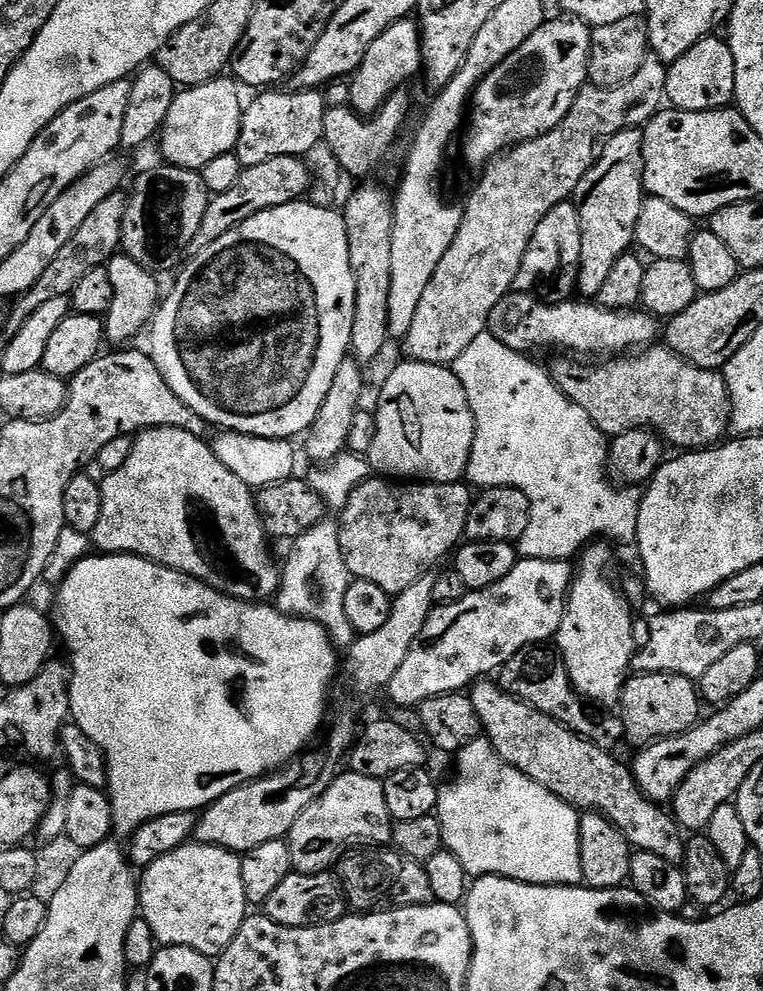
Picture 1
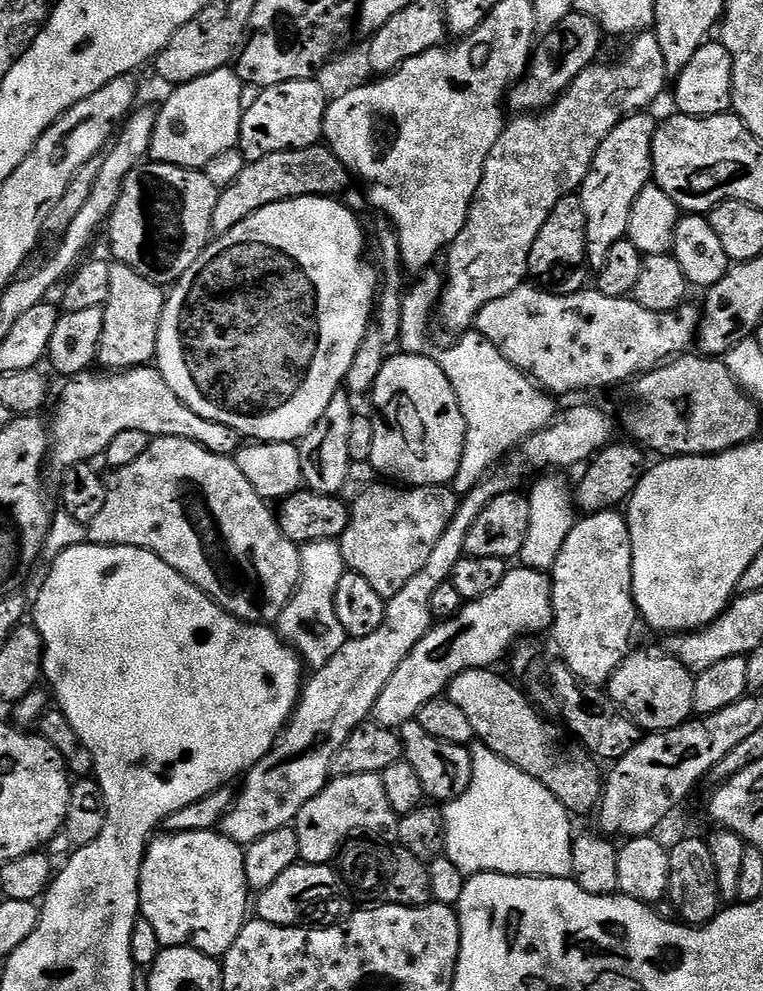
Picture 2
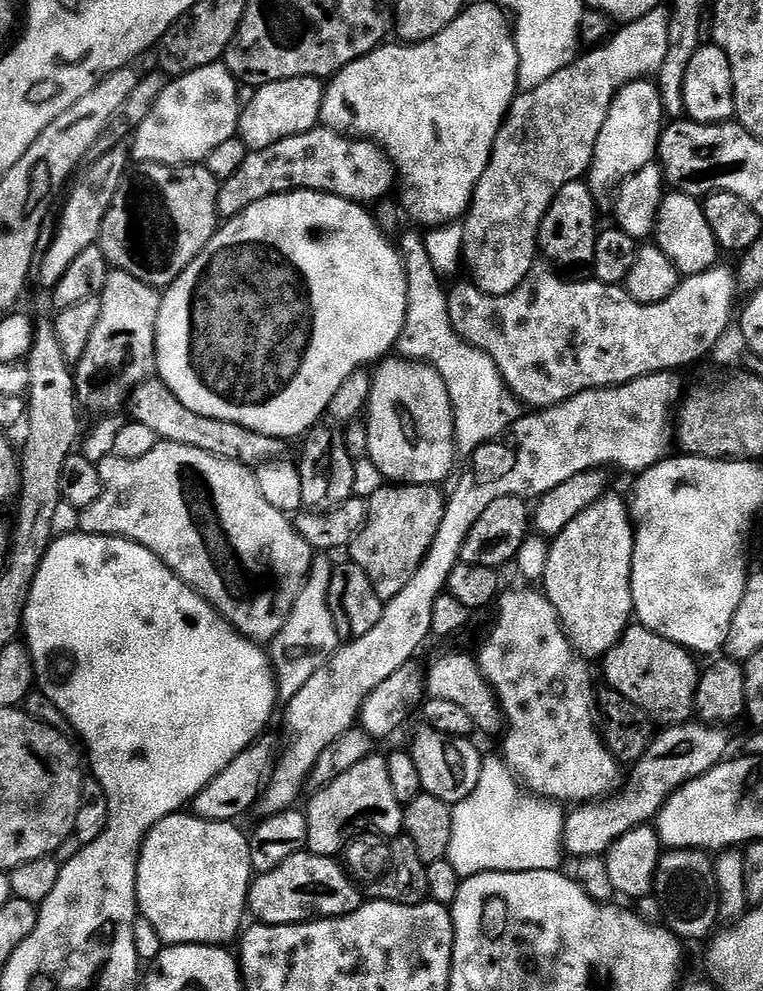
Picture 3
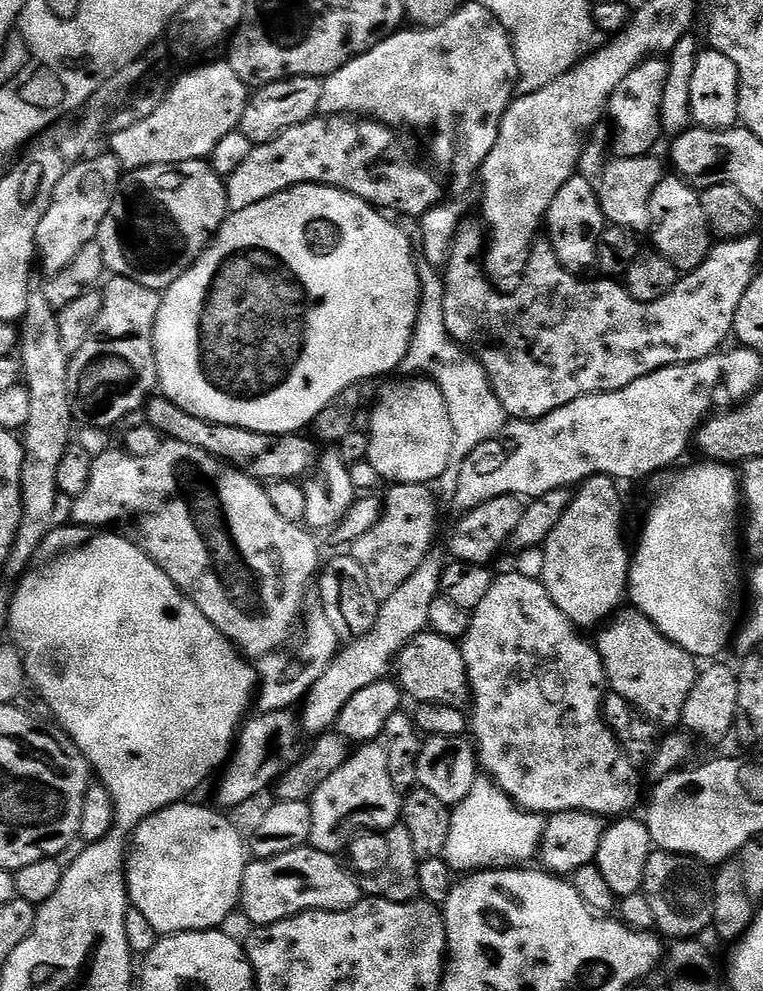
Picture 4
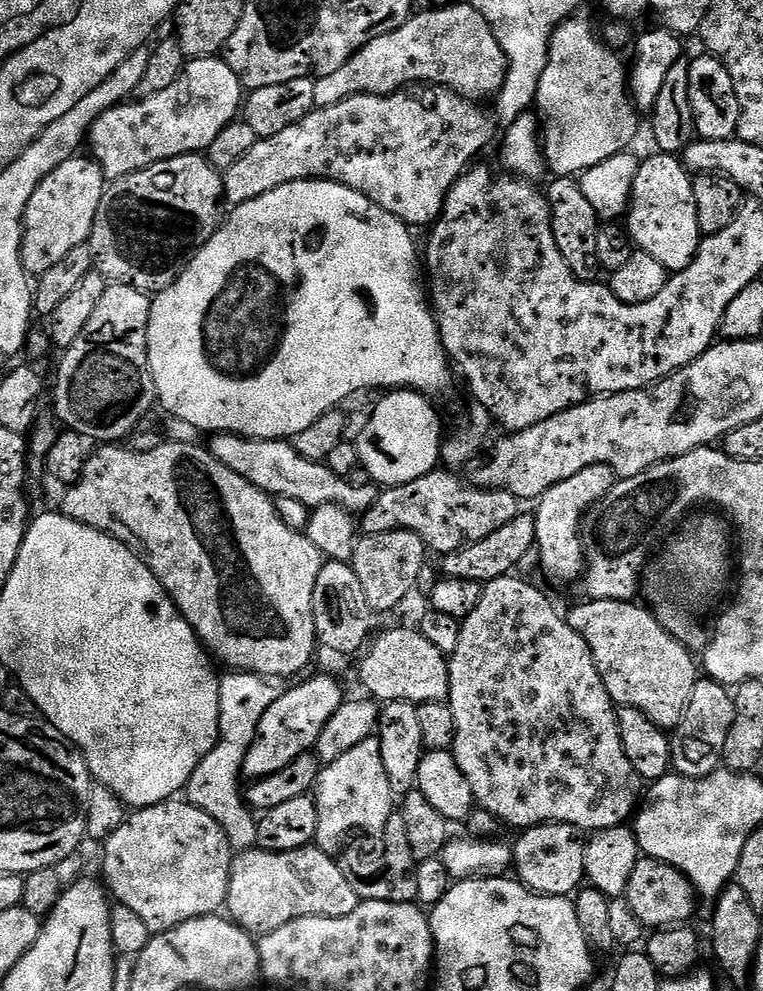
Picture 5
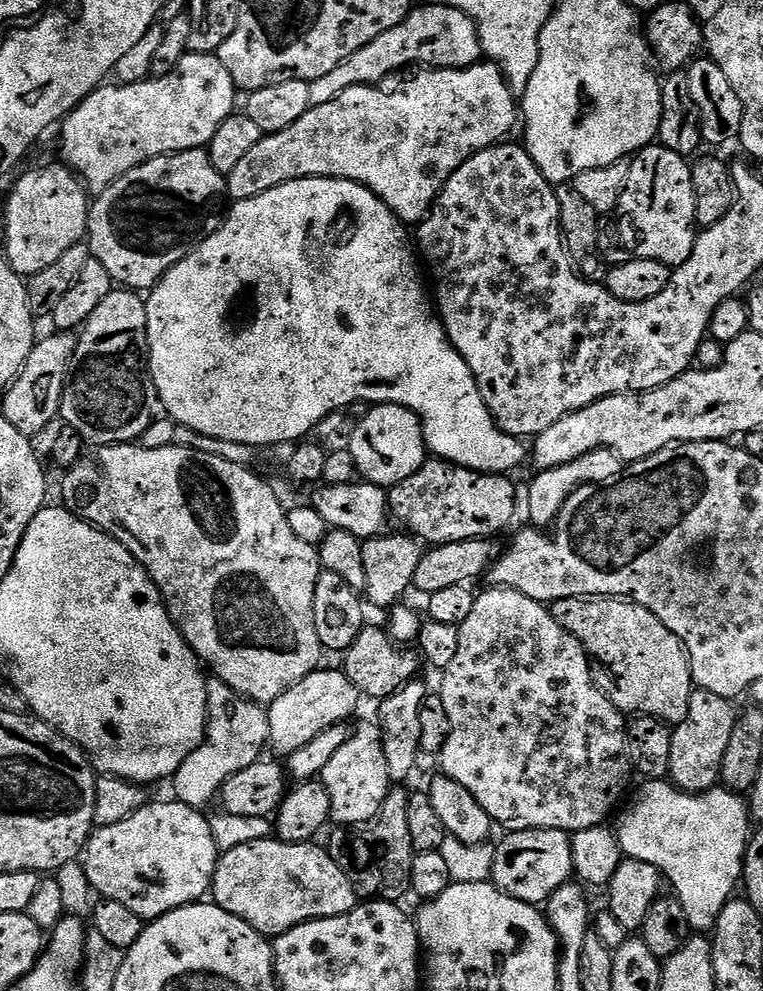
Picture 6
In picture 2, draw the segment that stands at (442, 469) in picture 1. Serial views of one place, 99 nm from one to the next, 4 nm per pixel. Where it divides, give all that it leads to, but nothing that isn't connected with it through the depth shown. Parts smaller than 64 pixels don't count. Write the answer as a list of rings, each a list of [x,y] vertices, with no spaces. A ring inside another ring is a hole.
[[[392,354],[389,355],[388,359],[385,360],[384,365],[382,366],[382,370],[378,374],[378,378],[374,382],[374,386],[372,387],[371,393],[370,393],[370,399],[372,399],[372,408],[371,411],[374,413],[372,416],[372,425],[374,426],[374,450],[372,451],[372,458],[371,458],[371,465],[373,469],[377,473],[380,472],[382,475],[381,477],[387,478],[389,481],[392,482],[399,482],[401,485],[404,486],[411,486],[414,488],[434,488],[437,486],[448,486],[451,485],[452,480],[454,477],[458,474],[458,466],[462,462],[462,454],[464,453],[464,447],[466,446],[466,418],[462,414],[462,406],[458,406],[458,398],[454,394],[454,386],[450,386],[450,378],[446,378],[446,374],[442,370],[442,366],[440,365],[439,359],[433,358],[432,360],[430,357],[428,357],[428,354]]]

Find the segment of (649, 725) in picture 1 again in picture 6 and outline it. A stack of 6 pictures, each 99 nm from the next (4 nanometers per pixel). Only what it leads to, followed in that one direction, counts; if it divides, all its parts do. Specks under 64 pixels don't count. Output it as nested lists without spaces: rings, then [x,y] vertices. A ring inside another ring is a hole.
[[[575,596],[555,600],[550,605],[550,611],[558,626],[578,638],[589,657],[595,661],[592,664],[592,676],[596,685],[622,714],[632,712],[642,716],[657,716],[665,722],[679,722],[686,718],[688,703],[694,691],[688,652],[684,649],[684,643],[670,630],[666,630],[666,626],[662,626],[662,622],[658,622],[650,610],[615,596]]]

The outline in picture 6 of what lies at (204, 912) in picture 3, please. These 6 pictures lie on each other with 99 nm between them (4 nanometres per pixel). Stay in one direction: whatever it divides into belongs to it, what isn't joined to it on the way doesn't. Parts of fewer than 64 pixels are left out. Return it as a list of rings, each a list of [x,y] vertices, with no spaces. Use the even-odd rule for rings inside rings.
[[[169,798],[165,804],[149,802],[139,808],[126,822],[114,822],[114,826],[96,828],[84,845],[82,863],[84,873],[97,897],[122,902],[134,910],[146,922],[157,920],[178,908],[203,901],[209,895],[218,859],[216,839],[212,833],[209,817],[198,808]]]

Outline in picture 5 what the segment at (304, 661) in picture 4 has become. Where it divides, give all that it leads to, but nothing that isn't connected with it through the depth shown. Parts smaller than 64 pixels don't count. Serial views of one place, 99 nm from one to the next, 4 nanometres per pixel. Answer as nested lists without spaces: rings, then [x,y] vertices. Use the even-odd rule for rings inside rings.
[[[255,672],[228,675],[232,676],[220,676],[220,740],[214,750],[206,754],[198,770],[194,770],[186,789],[186,799],[189,804],[198,806],[198,810],[206,810],[206,814],[222,826],[233,849],[247,850],[257,847],[258,820],[241,792],[242,758],[254,742],[262,714],[282,698],[286,684],[279,676],[257,676]]]

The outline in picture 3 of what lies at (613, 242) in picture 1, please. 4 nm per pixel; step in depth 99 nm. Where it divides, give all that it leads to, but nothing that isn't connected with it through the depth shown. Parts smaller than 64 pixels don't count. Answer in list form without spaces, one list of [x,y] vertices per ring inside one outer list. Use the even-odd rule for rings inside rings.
[[[651,79],[631,80],[616,95],[606,122],[602,122],[602,134],[598,134],[592,165],[586,173],[586,183],[597,202],[604,202],[608,195],[609,199],[621,184],[657,159],[660,133],[665,127],[666,113],[659,87]]]

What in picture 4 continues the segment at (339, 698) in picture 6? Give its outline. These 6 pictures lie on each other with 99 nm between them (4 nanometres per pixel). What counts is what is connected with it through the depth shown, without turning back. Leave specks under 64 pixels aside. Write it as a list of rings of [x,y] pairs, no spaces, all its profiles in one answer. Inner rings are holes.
[[[285,710],[260,712],[254,716],[239,729],[234,751],[219,777],[221,780],[216,788],[215,803],[221,809],[240,808],[243,804],[250,803],[255,796],[262,795],[268,787],[269,791],[284,775],[289,765],[297,759],[296,743],[299,742],[300,736],[302,737],[302,724],[297,713]]]

